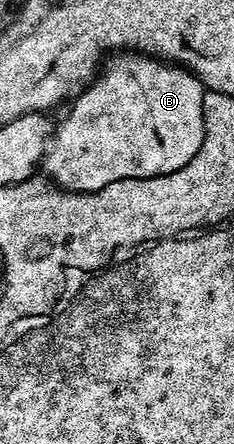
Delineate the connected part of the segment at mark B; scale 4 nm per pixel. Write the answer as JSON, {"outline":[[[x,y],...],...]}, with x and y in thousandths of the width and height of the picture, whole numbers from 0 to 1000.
{"outline":[[[496,126],[474,133],[479,151],[449,155],[427,173],[406,178],[402,189],[380,191],[359,209],[303,232],[308,250],[274,277],[252,277],[239,309],[205,340],[197,358],[201,399],[265,428],[312,437],[415,437],[436,423],[470,423],[470,414],[504,414],[521,405],[573,405],[577,401],[701,401],[714,392],[756,392],[778,378],[795,378],[846,351],[846,342],[872,322],[872,191],[855,178],[799,153],[774,153],[752,144],[722,144],[697,135],[671,135],[650,126]]]}

